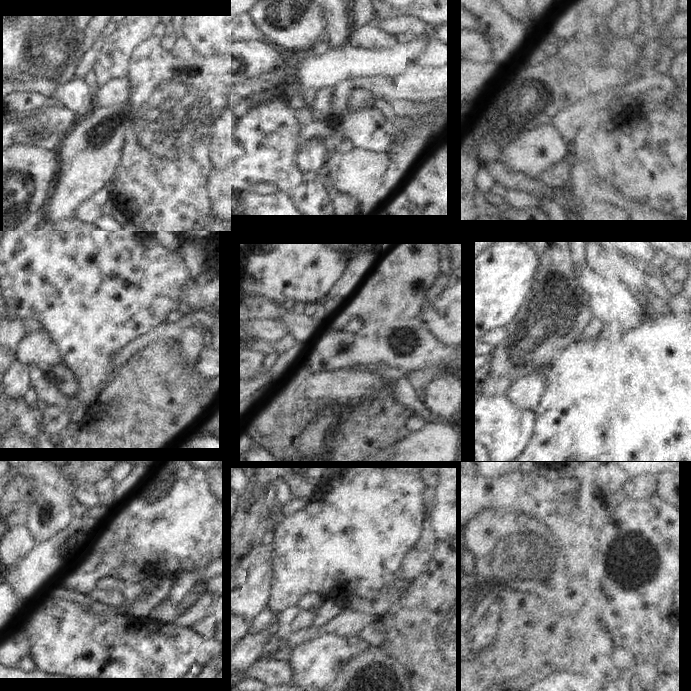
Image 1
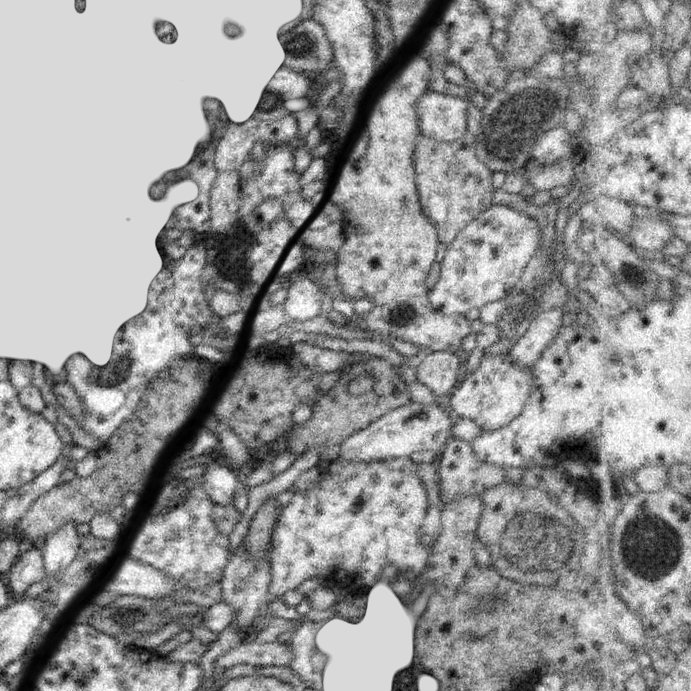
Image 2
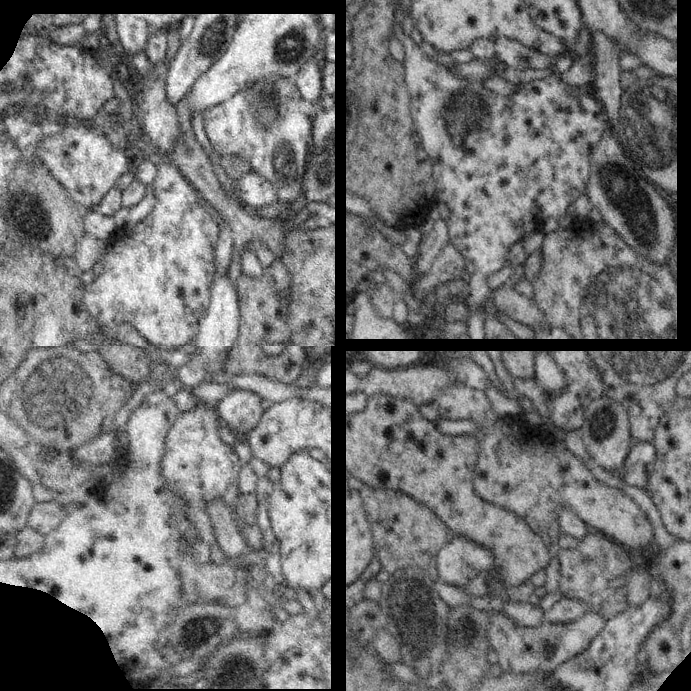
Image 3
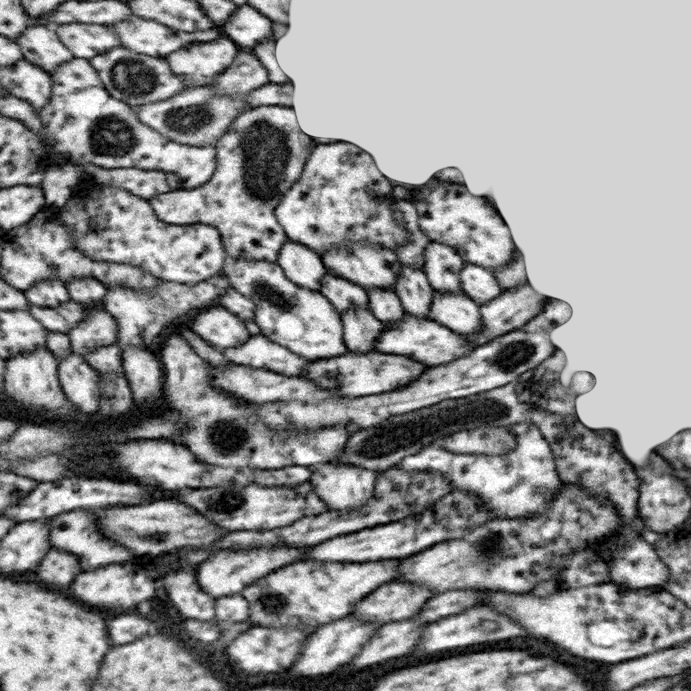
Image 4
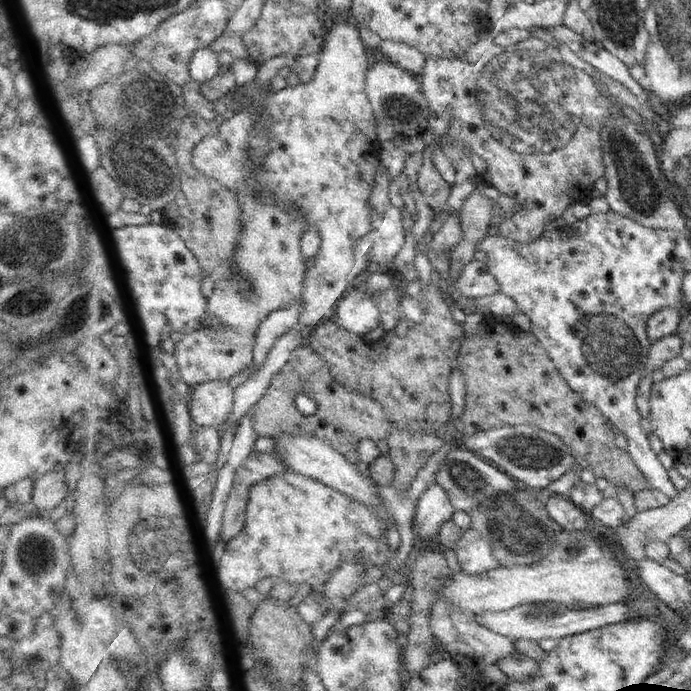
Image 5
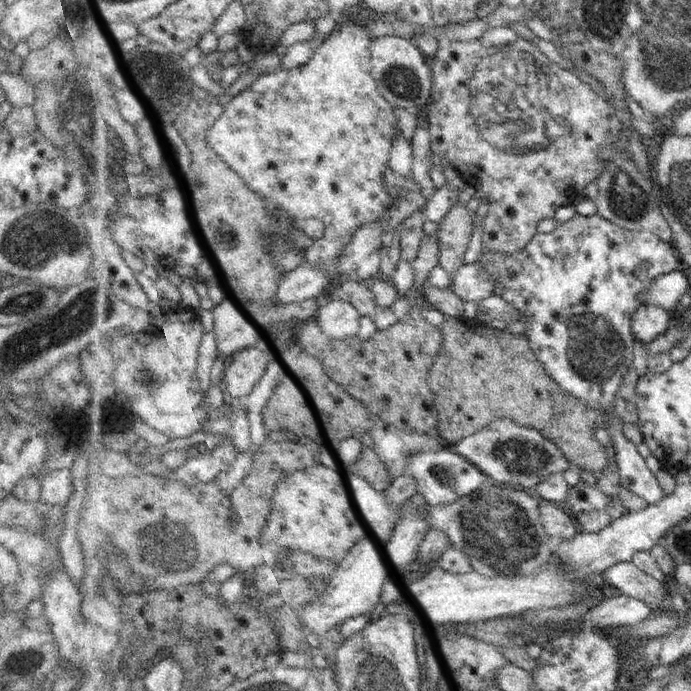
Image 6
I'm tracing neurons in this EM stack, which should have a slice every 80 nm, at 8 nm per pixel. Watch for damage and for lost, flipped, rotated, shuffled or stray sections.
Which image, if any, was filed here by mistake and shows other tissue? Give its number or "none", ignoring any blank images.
4

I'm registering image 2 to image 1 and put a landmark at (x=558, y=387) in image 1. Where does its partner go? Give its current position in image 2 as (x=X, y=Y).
(x=546, y=363)

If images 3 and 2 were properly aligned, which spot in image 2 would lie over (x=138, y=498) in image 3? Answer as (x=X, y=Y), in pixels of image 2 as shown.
(x=573, y=412)

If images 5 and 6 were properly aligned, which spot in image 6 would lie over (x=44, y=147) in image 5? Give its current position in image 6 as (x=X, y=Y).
(x=43, y=148)

